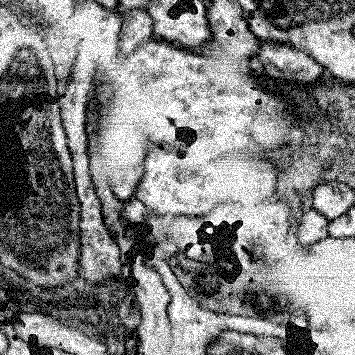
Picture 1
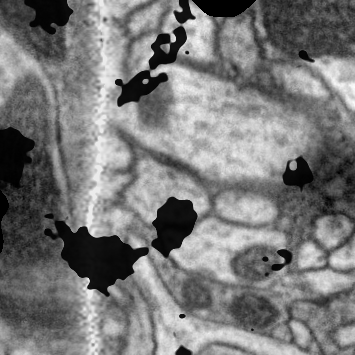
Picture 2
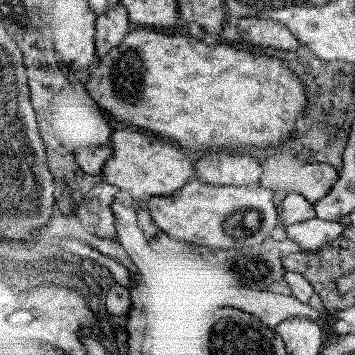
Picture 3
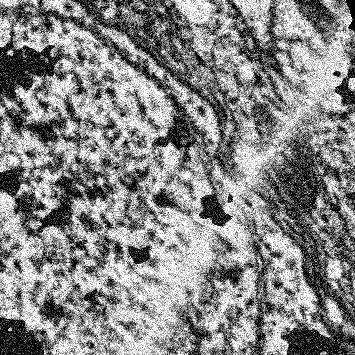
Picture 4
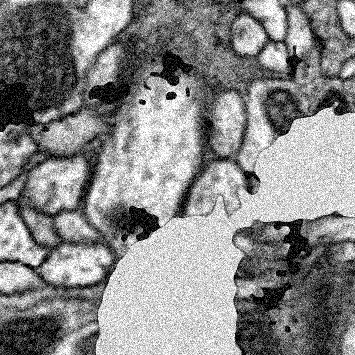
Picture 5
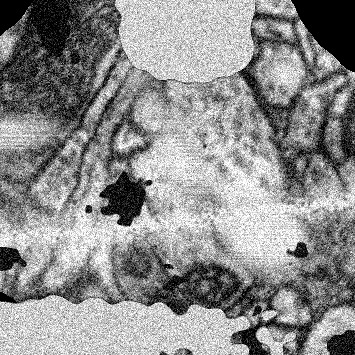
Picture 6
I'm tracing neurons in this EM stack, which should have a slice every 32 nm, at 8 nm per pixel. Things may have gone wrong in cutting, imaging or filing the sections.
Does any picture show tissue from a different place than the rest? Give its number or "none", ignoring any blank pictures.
4

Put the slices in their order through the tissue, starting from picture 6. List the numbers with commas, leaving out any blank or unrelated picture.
6, 1, 5, 2, 3

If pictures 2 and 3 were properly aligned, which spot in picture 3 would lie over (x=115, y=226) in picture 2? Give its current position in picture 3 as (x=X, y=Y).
(x=104, y=202)

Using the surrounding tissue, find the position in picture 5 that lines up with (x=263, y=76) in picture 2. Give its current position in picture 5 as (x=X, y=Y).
(x=96, y=112)

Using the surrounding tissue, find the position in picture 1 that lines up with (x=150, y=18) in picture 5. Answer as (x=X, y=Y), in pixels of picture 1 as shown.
(x=345, y=101)

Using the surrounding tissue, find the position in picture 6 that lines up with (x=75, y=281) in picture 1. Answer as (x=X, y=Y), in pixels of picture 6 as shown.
(x=24, y=178)

